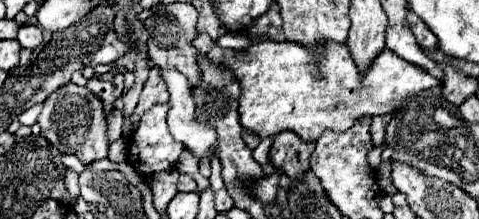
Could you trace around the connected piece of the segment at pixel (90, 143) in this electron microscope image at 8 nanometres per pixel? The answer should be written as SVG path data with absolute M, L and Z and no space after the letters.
M68 82L60 90L50 94L44 102L38 122L42 126L44 138L52 142L52 146L56 146L62 154L74 154L84 164L102 160L108 154L108 124L104 114L104 102L100 102L100 98L96 98L96 94L90 92L86 86Z

